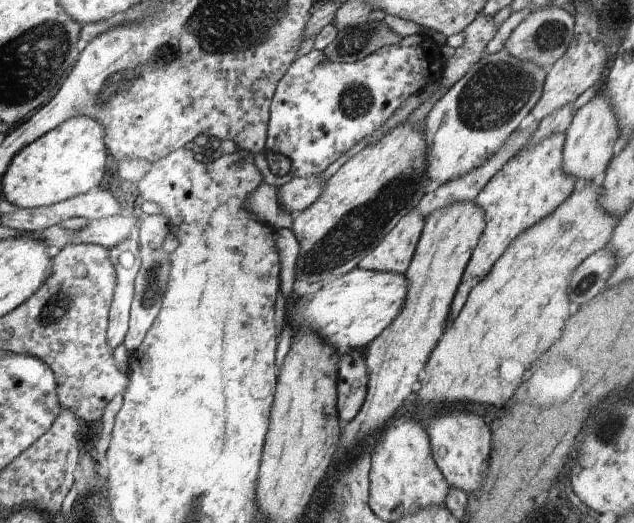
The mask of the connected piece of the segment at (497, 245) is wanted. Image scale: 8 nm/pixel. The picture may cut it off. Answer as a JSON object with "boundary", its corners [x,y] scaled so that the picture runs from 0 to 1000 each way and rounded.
{"boundary":[[[874,252],[850,273],[825,281],[749,377],[749,386],[763,402],[767,434],[756,453],[729,524],[721,558],[710,589],[707,620],[726,598],[738,562],[774,516],[781,499],[800,478],[808,459],[830,436],[868,411],[905,363],[909,340],[896,335],[886,319],[890,252]]]}

